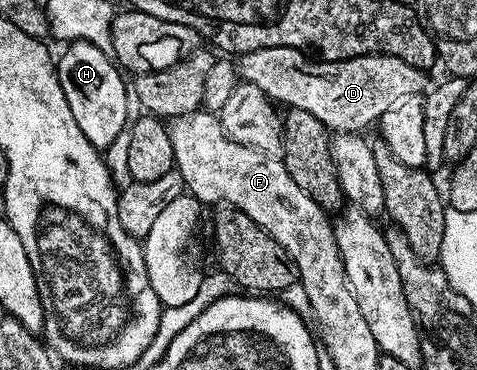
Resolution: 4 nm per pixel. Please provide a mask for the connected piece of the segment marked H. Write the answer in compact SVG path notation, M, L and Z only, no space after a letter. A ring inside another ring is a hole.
M72 42L66 49L68 51L57 59L65 101L69 101L69 109L73 109L77 125L81 125L81 133L85 133L95 147L106 149L117 141L118 135L125 131L129 123L126 115L128 84L123 81L124 72L110 54L93 43Z

